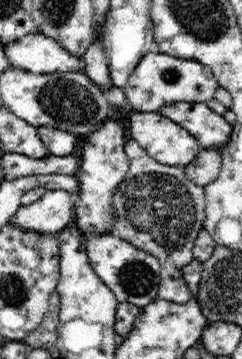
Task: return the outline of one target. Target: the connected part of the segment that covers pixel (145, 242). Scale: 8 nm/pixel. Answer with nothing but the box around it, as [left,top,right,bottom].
[110,139,207,304]

